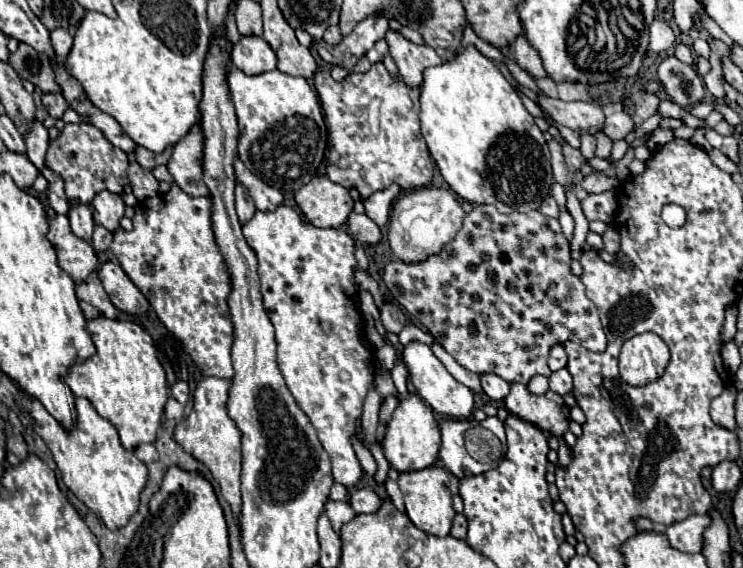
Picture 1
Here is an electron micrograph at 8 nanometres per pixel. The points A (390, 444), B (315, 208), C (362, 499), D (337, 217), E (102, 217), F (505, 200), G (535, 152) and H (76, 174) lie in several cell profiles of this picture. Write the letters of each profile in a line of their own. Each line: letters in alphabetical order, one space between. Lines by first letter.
A
B D
C
E
F G
H

